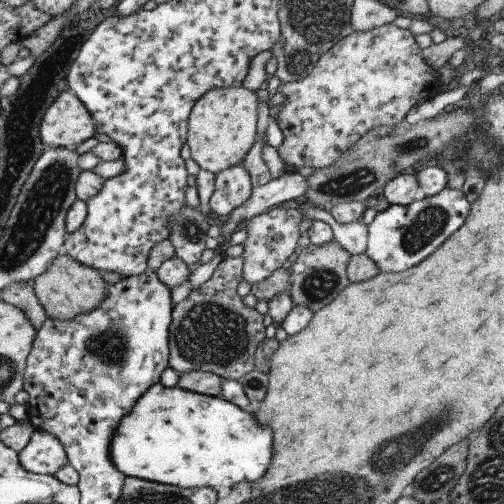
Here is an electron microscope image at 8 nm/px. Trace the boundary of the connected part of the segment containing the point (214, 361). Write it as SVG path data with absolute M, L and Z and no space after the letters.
M243 256L223 258L217 272L174 308L170 330L170 367L178 374L209 371L225 380L238 381L255 370L255 352L266 340L267 326L264 314L248 307L239 294L244 264Z

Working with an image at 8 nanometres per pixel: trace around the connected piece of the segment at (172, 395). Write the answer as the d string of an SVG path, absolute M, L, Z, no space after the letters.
M159 381L153 388L147 390L141 400L137 402L137 405L130 410L130 413L127 413L126 417L122 418L117 433L114 434L111 454L113 454L115 466L120 471L123 471L127 477L137 477L138 479L165 483L166 485L179 485L183 488L207 486L211 486L211 488L221 488L221 486L233 488L235 484L239 484L243 480L259 480L265 474L265 470L269 470L269 464L273 460L273 432L271 432L271 428L263 428L263 426L259 428L259 424L255 422L254 414L251 411L243 410L240 406L229 402L223 397L212 397L203 393L188 391L177 385L167 387L163 386Z

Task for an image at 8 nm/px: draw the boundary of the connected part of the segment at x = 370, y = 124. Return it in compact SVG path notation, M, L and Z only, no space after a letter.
M393 23L368 31L353 30L318 58L307 78L280 83L277 91L283 95L283 101L277 119L282 142L277 149L279 158L287 168L297 172L305 166L311 170L328 167L371 128L394 127L403 121L416 102L429 100L438 94L441 85L439 72L423 62L421 49L413 37L407 29L400 29Z

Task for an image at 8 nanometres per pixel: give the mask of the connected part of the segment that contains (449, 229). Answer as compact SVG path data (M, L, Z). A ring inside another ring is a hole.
M446 187L437 194L430 197L424 196L422 199L410 202L407 206L387 205L384 210L376 212L373 220L366 226L368 235L365 256L375 264L379 273L407 270L407 268L419 264L421 260L425 260L433 250L437 250L447 240L447 236L451 236L465 222L465 216L467 216L469 209L470 204L459 189Z

